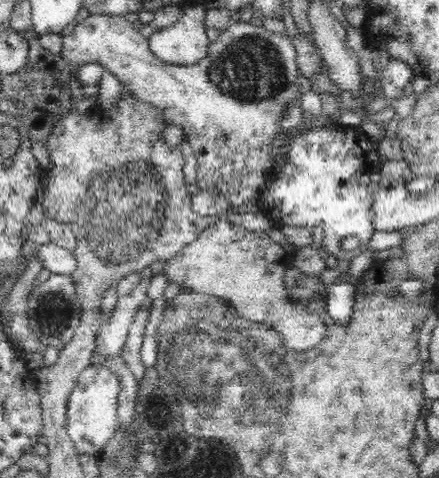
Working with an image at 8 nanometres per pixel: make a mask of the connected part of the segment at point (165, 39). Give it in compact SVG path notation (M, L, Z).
M186 8L172 26L149 36L149 47L164 62L193 65L202 60L210 46L203 8Z

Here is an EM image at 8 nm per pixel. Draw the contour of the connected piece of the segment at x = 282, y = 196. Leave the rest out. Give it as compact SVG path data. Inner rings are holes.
M325 120L311 123L308 127L303 127L303 132L298 136L293 137L288 141L288 145L290 149L290 156L286 158L284 165L282 166L282 170L275 171L274 169L270 172L268 176L268 180L265 182L264 186L258 189L258 194L256 199L259 199L260 211L264 213L275 226L282 225L290 225L290 226L308 226L312 227L321 227L323 229L324 241L323 247L330 255L335 255L336 259L350 261L354 257L358 256L358 254L366 253L369 250L369 241L372 239L375 231L372 227L372 206L373 206L373 196L372 192L368 190L368 186L370 186L370 176L374 174L374 172L379 172L381 170L380 163L381 158L378 152L378 145L374 140L370 139L364 132L362 132L359 127L345 127L343 130L336 130L336 126L331 126L331 121ZM348 236L356 236L360 240L360 246L355 250L344 250L342 247L342 240L347 238Z

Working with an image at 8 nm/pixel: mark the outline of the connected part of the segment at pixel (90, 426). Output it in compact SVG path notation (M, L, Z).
M104 364L88 365L77 377L67 403L67 432L78 454L100 458L119 427L120 377Z

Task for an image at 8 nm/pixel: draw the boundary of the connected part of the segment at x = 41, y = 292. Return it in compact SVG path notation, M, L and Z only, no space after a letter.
M51 274L47 281L35 285L28 296L29 329L38 334L40 343L46 347L55 347L62 351L76 333L81 312L82 305L76 295L76 287L71 276Z

